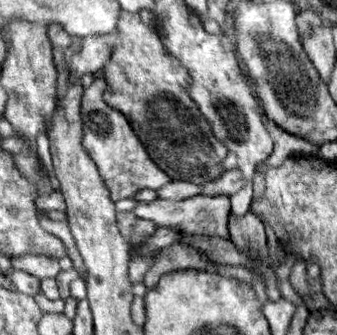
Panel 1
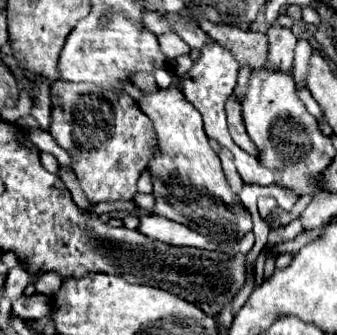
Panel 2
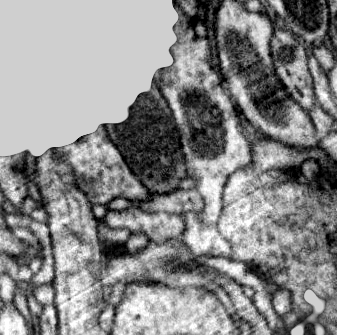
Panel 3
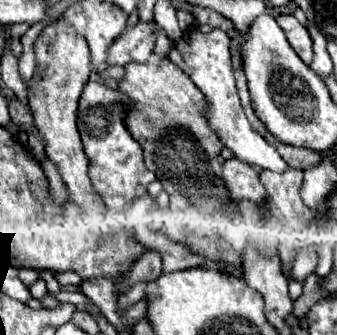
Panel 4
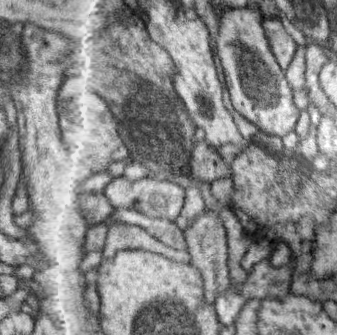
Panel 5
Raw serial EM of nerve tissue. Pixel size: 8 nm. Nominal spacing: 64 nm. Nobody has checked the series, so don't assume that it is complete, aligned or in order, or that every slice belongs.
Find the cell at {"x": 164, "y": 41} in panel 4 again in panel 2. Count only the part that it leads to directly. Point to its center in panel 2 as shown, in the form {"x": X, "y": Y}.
{"x": 163, "y": 76}

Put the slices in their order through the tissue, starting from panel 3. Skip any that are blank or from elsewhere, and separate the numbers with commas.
3, 1, 5, 4, 2

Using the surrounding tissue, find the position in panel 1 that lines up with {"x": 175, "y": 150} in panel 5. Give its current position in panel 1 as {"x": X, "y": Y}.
{"x": 215, "y": 168}

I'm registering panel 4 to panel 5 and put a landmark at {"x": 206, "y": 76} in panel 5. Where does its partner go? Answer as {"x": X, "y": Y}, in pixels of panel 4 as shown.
{"x": 229, "y": 93}

